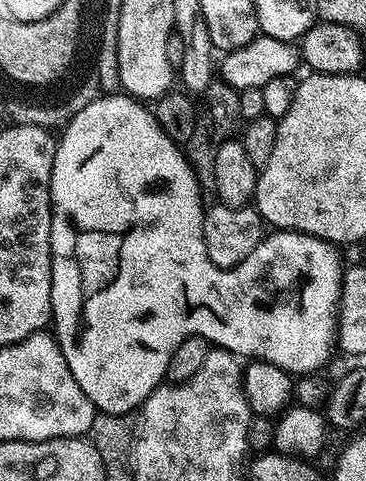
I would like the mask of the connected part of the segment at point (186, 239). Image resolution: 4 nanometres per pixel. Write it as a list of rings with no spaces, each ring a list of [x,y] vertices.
[[[110,93],[77,112],[62,127],[63,139],[58,139],[51,173],[51,316],[53,337],[59,343],[73,372],[73,380],[81,384],[81,392],[89,396],[96,411],[105,414],[130,415],[138,411],[143,401],[160,386],[167,377],[170,357],[178,345],[187,337],[203,337],[208,344],[229,350],[243,360],[260,360],[277,364],[292,376],[318,371],[331,354],[331,345],[337,342],[337,307],[339,305],[339,283],[343,281],[343,270],[339,266],[339,254],[334,245],[308,234],[297,234],[294,230],[271,232],[261,243],[261,252],[245,256],[241,264],[226,270],[209,260],[203,239],[203,216],[205,202],[199,199],[199,180],[187,161],[186,153],[157,124],[154,113],[142,101],[126,93]]]

